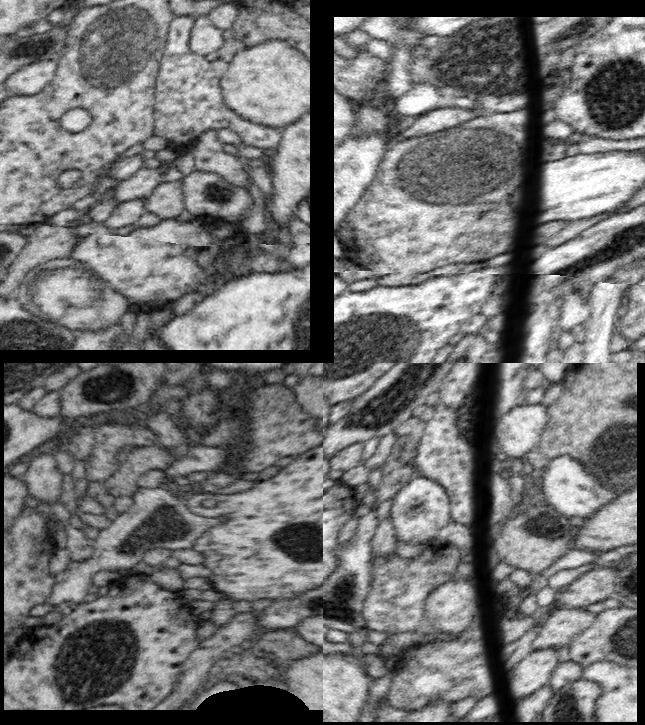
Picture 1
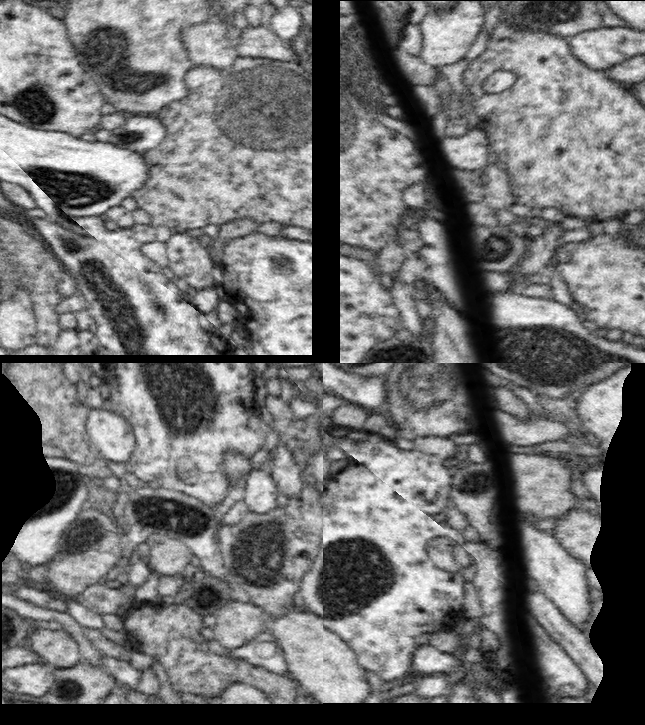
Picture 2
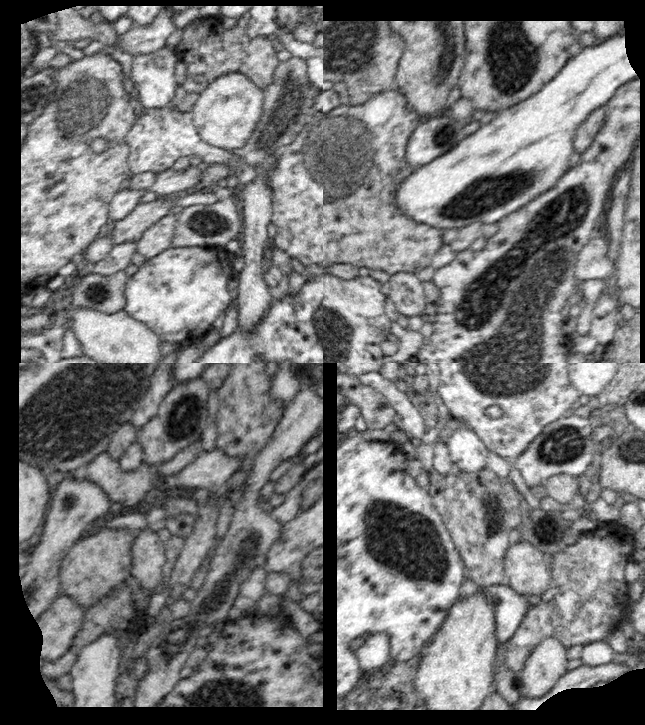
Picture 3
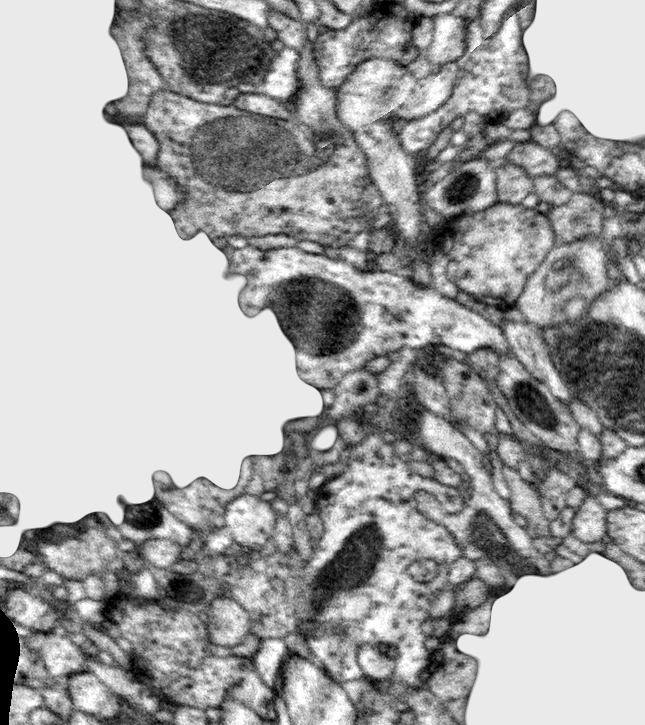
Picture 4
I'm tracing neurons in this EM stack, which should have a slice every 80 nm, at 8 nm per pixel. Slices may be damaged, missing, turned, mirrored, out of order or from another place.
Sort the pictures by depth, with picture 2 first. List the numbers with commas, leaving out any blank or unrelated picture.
2, 3, 4, 1

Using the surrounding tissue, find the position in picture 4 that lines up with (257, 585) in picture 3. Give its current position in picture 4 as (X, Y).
(486, 568)

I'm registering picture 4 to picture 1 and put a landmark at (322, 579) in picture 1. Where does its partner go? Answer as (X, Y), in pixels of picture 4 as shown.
(338, 599)

